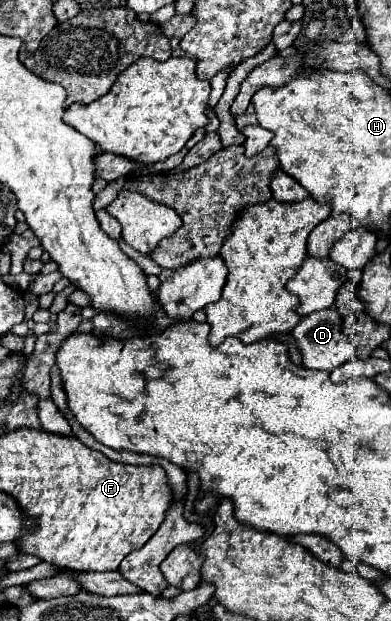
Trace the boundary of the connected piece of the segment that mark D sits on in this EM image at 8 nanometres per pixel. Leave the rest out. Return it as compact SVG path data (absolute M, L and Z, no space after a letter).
M336 307L316 311L316 313L304 317L300 321L300 325L292 331L292 337L296 339L296 343L298 343L300 351L302 351L302 359L304 359L306 369L332 371L338 365L342 365L342 363L350 361L352 357L356 357L356 347L350 343L348 335L344 335L342 315L336 311Z

